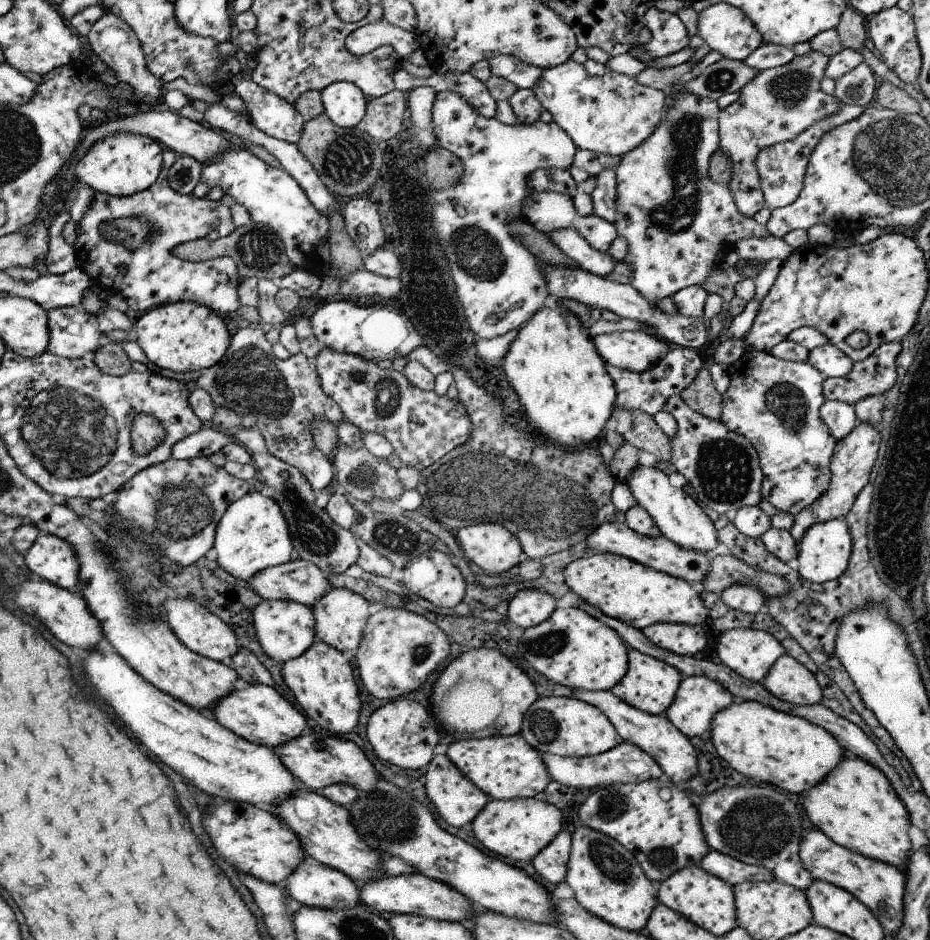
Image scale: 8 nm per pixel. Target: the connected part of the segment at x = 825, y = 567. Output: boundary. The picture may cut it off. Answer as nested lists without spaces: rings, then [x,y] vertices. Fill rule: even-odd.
[[[845,518],[832,519],[811,526],[798,544],[795,572],[813,583],[822,584],[844,574],[851,557],[853,540]]]

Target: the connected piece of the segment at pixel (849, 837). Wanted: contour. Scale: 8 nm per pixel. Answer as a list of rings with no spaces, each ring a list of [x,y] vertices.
[[[844,756],[834,770],[831,770],[816,786],[811,786],[810,790],[799,799],[806,819],[827,834],[836,844],[856,853],[859,852],[862,856],[902,868],[901,865],[906,860],[906,851],[911,848],[907,835],[911,825],[909,812],[888,777],[879,768],[864,759],[856,757],[853,760]]]

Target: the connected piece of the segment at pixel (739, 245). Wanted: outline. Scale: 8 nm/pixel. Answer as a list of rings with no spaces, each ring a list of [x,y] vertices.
[[[769,235],[764,238],[741,238],[733,247],[740,259],[751,261],[785,261],[795,250],[783,238]]]

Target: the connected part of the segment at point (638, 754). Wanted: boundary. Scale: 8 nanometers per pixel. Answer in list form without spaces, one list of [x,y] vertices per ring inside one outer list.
[[[626,741],[606,752],[588,757],[561,757],[550,753],[541,753],[541,757],[552,780],[576,790],[596,788],[596,786],[600,787],[604,784],[639,783],[664,777],[660,765],[647,752]]]

